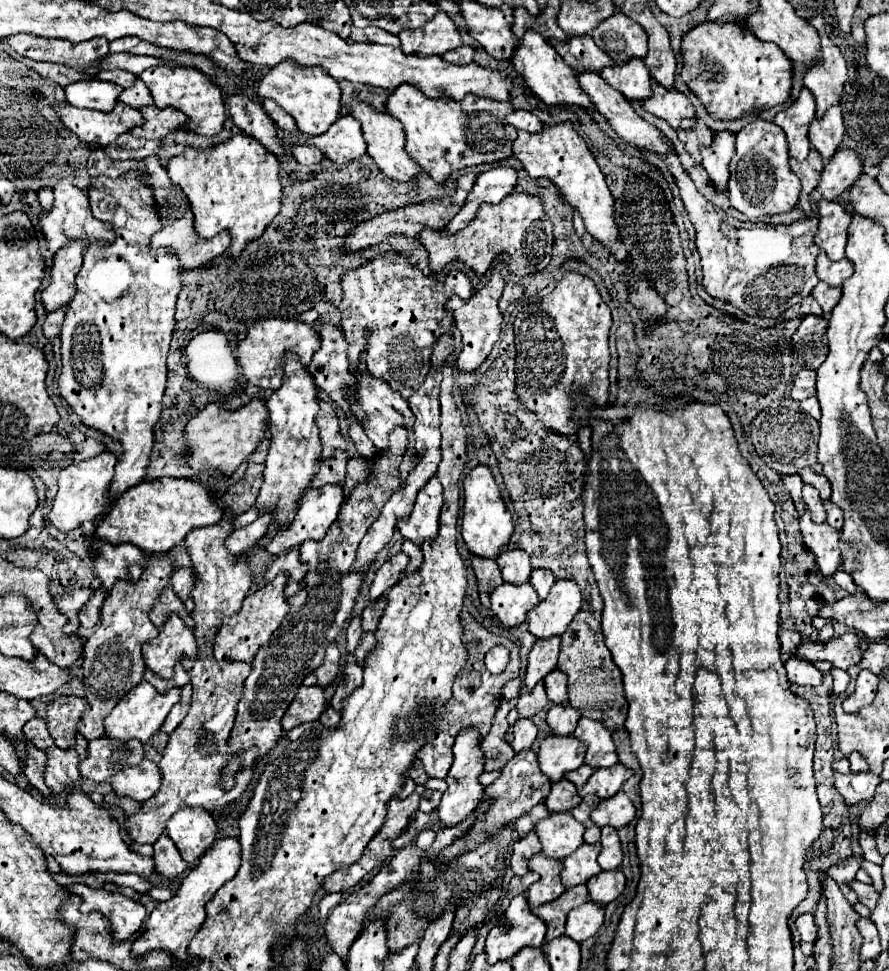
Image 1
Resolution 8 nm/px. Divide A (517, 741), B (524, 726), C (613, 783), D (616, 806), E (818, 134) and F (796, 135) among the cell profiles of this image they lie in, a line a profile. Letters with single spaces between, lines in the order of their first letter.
A B
C
D
E
F

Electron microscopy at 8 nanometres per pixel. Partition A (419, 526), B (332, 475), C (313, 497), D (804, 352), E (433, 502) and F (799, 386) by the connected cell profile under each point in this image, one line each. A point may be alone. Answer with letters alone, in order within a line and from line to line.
A E
B
C
D
F

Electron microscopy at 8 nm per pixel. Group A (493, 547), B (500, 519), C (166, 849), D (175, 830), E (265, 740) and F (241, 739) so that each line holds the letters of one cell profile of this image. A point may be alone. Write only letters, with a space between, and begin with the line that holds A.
A B
C
D
E F

